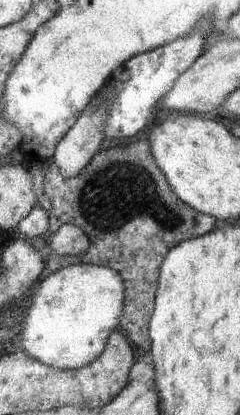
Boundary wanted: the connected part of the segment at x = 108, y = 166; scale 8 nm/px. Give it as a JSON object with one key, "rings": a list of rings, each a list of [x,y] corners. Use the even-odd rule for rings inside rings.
{"rings":[[[146,138],[144,140],[139,139],[137,142],[134,141],[122,146],[122,148],[112,142],[109,146],[103,147],[95,156],[92,156],[88,166],[72,178],[64,178],[64,174],[60,174],[58,166],[55,163],[51,164],[44,174],[42,192],[52,203],[52,210],[47,213],[50,224],[78,226],[90,241],[88,250],[84,254],[74,256],[74,258],[50,256],[46,271],[49,273],[57,272],[60,268],[66,268],[72,264],[94,263],[111,267],[122,278],[125,290],[124,310],[120,314],[118,324],[126,332],[131,344],[136,348],[149,351],[151,348],[149,322],[155,310],[155,296],[160,278],[159,271],[165,257],[180,242],[208,234],[210,230],[214,230],[217,221],[210,216],[196,212],[194,208],[187,206],[174,194],[174,190],[168,185],[166,176],[154,162],[152,146],[150,146],[150,140]]]}

